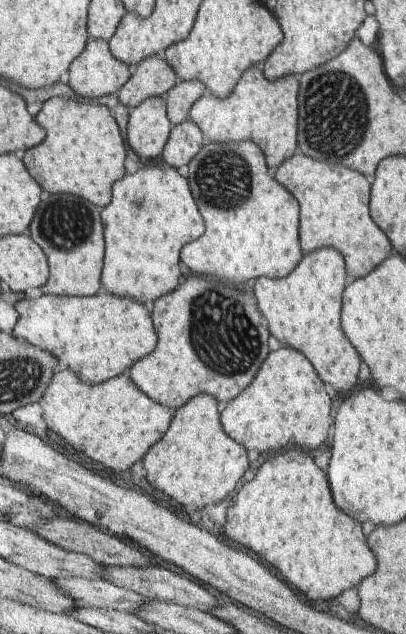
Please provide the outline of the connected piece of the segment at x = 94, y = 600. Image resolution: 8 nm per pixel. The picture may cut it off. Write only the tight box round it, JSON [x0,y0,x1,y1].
[50,577,146,613]

